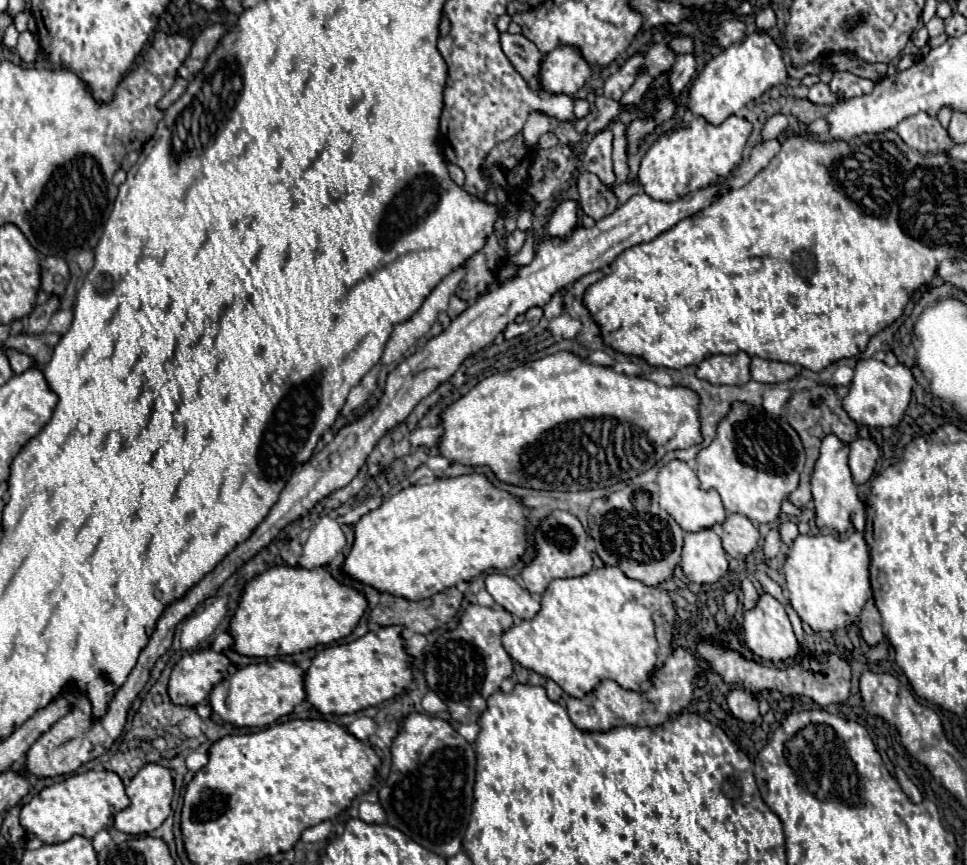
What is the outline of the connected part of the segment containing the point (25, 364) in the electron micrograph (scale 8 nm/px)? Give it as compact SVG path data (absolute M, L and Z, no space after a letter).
M6 350L6 354L8 354L10 366L12 366L12 370L14 370L16 374L20 374L20 372L28 370L30 366L34 366L34 360L32 360L30 356L26 356L26 354L20 354L20 352L16 352L16 350Z

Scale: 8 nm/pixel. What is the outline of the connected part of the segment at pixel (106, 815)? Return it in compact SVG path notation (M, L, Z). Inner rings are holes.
M102 770L102 772L82 772L72 774L52 786L46 786L40 794L36 794L28 804L20 810L22 828L40 838L44 844L66 842L72 836L80 834L84 838L92 838L98 830L110 828L114 816L128 806L128 796L124 792L124 784L118 774Z

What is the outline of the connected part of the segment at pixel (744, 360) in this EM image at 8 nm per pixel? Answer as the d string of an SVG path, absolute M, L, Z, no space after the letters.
M744 352L732 356L710 356L696 366L696 376L710 384L742 386L750 380L750 356Z

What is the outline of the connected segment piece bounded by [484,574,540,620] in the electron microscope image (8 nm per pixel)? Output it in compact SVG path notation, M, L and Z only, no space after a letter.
M488 574L484 584L496 604L506 608L516 618L532 618L532 614L540 610L540 602L534 600L528 590L524 590L514 578L506 574Z

